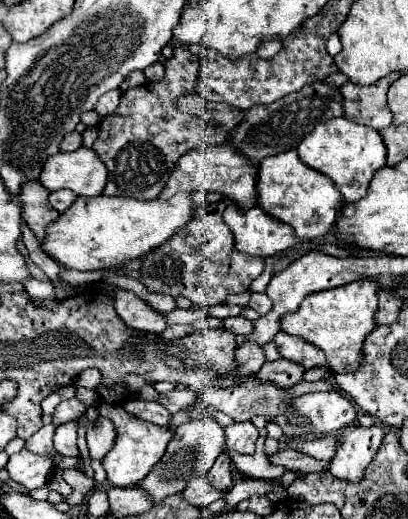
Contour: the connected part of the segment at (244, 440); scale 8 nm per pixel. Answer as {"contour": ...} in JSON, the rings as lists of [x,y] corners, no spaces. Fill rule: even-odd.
{"contour":[[[243,421],[243,423],[227,425],[225,427],[225,437],[227,437],[227,447],[229,449],[233,449],[237,453],[243,453],[243,455],[253,455],[259,431],[251,421]]]}

